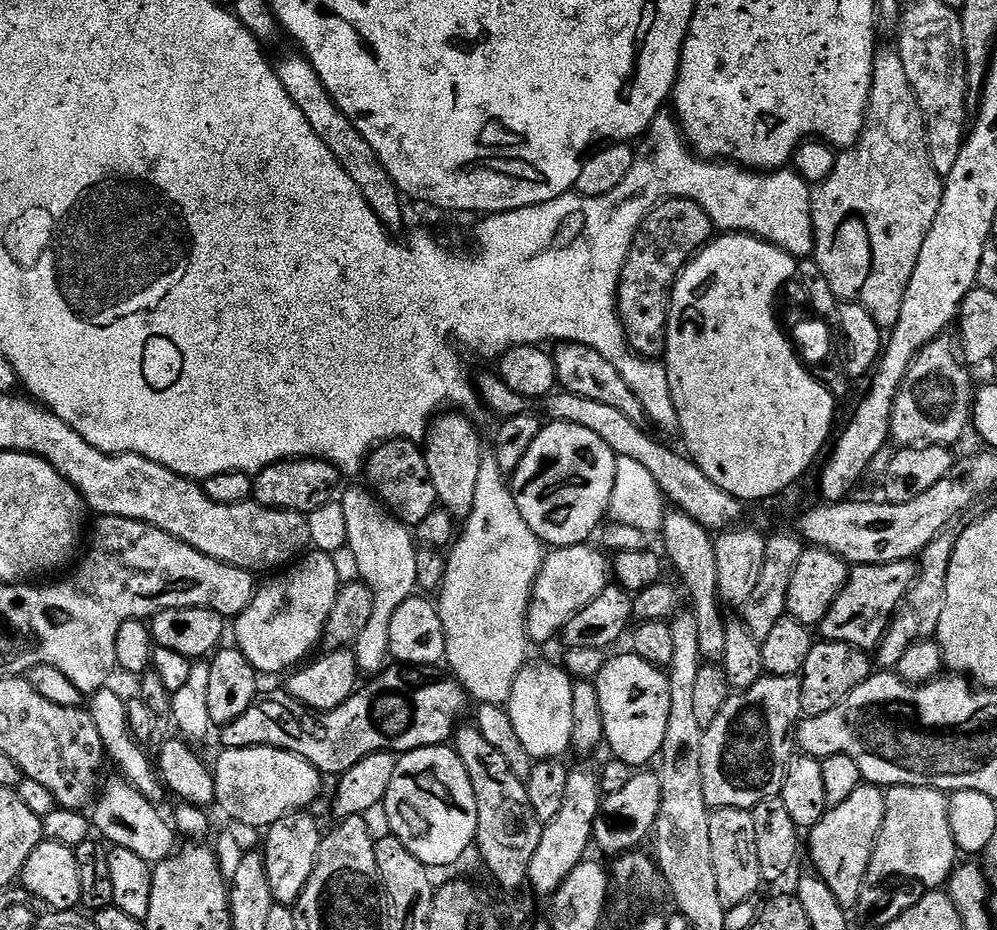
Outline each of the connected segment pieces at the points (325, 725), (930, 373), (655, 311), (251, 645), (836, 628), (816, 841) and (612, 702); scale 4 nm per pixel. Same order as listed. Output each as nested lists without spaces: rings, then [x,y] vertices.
[[[388,666],[383,672],[375,673],[368,685],[357,687],[353,692],[356,700],[350,697],[342,706],[329,712],[314,712],[302,701],[294,699],[286,690],[257,695],[256,699],[234,722],[219,729],[220,740],[225,749],[229,748],[281,748],[287,752],[306,758],[325,776],[339,777],[350,770],[362,758],[375,752],[395,752],[403,754],[419,748],[444,746],[453,739],[460,719],[470,703],[470,696],[459,680],[451,675],[423,676],[416,666]]]
[[[941,338],[933,340],[931,344],[926,345],[923,350],[918,353],[916,360],[910,366],[908,371],[908,377],[905,378],[904,384],[900,388],[900,393],[896,399],[896,409],[892,412],[892,434],[891,439],[897,440],[897,445],[900,446],[923,446],[925,444],[942,444],[945,446],[956,446],[956,443],[964,436],[964,431],[969,431],[970,425],[972,424],[972,405],[974,403],[974,383],[972,384],[972,376],[967,372],[969,369],[966,367],[965,361],[958,355],[958,348],[955,343],[954,345],[948,341],[948,338]]]
[[[683,196],[660,201],[645,216],[628,248],[620,283],[616,285],[616,310],[628,339],[627,347],[639,356],[663,357],[668,347],[668,313],[672,287],[688,261],[714,236],[711,217],[698,202]]]
[[[315,550],[265,580],[268,581],[257,587],[246,610],[235,617],[234,644],[257,673],[287,673],[307,661],[313,655],[311,652],[318,648],[341,583],[331,555]]]
[[[899,560],[889,564],[857,564],[851,569],[850,579],[844,585],[834,606],[826,618],[818,625],[818,632],[824,640],[843,644],[853,644],[865,650],[879,649],[888,625],[896,614],[896,609],[916,582],[918,568],[912,560]]]
[[[861,786],[846,798],[846,802],[829,807],[829,810],[810,829],[806,848],[812,851],[812,864],[815,871],[834,890],[834,898],[845,910],[855,909],[859,902],[863,879],[870,866],[871,854],[879,838],[885,811],[885,793],[876,786]]]
[[[635,654],[616,656],[605,663],[604,668],[594,683],[598,690],[598,698],[602,706],[602,722],[604,723],[604,739],[607,747],[612,747],[611,755],[617,760],[633,766],[648,766],[652,759],[661,755],[666,738],[666,726],[670,714],[670,690],[668,676],[650,662],[638,658]]]

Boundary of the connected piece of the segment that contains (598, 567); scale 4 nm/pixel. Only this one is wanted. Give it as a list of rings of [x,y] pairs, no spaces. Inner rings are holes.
[[[587,543],[571,544],[568,548],[552,548],[545,555],[543,564],[540,565],[540,573],[536,575],[536,581],[532,587],[532,597],[528,600],[528,619],[526,621],[526,636],[529,641],[536,644],[548,644],[552,639],[559,637],[564,628],[574,618],[578,610],[582,610],[598,594],[602,594],[604,588],[610,584],[610,560],[599,547],[588,548]]]

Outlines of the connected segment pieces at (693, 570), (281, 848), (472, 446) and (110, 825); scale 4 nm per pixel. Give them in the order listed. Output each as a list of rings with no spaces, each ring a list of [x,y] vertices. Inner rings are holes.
[[[683,510],[669,511],[664,517],[662,537],[664,548],[672,559],[677,570],[684,578],[689,592],[692,594],[692,610],[696,614],[694,622],[698,626],[698,644],[700,655],[705,661],[723,661],[726,650],[724,630],[726,620],[723,620],[721,605],[718,603],[718,566],[716,565],[716,545],[710,532],[689,516]]]
[[[304,810],[290,813],[271,828],[267,829],[262,845],[266,878],[269,879],[270,890],[277,904],[295,905],[306,890],[310,878],[316,869],[316,859],[320,853],[322,831],[316,825],[316,820]]]
[[[460,410],[452,411],[456,412],[445,411],[433,419],[423,450],[439,507],[450,513],[454,521],[464,522],[474,510],[478,474],[486,452],[480,449],[480,432],[464,417],[467,415]]]
[[[124,778],[112,780],[107,784],[108,781],[103,785],[102,791],[94,804],[94,809],[96,808],[95,831],[97,828],[101,832],[99,835],[109,845],[131,850],[133,854],[138,854],[138,858],[142,858],[147,864],[153,866],[173,855],[178,848],[178,843],[176,844],[177,833],[169,821],[168,825],[160,817],[160,812],[156,809],[157,805],[145,798],[133,784]]]

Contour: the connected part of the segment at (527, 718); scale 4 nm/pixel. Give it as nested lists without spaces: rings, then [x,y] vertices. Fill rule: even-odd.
[[[531,664],[525,665],[522,668],[515,678],[515,682],[513,684],[513,688],[511,690],[510,698],[506,703],[506,707],[508,709],[508,713],[511,716],[511,721],[514,723],[514,730],[517,731],[518,738],[521,739],[522,744],[526,746],[527,752],[532,756],[534,760],[547,760],[547,759],[559,759],[563,757],[563,753],[567,750],[571,749],[572,745],[572,736],[573,736],[573,679],[571,678],[570,674],[566,672],[563,667],[559,665],[550,666],[548,664]]]

